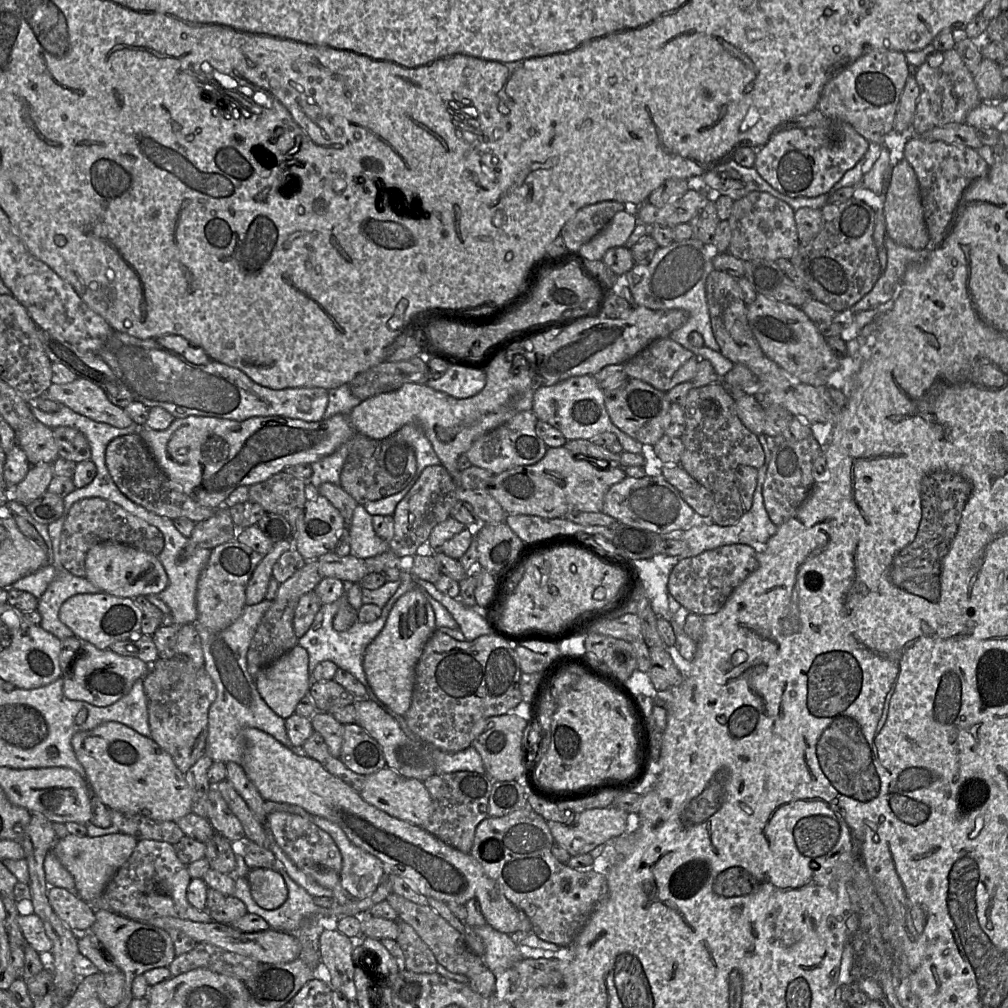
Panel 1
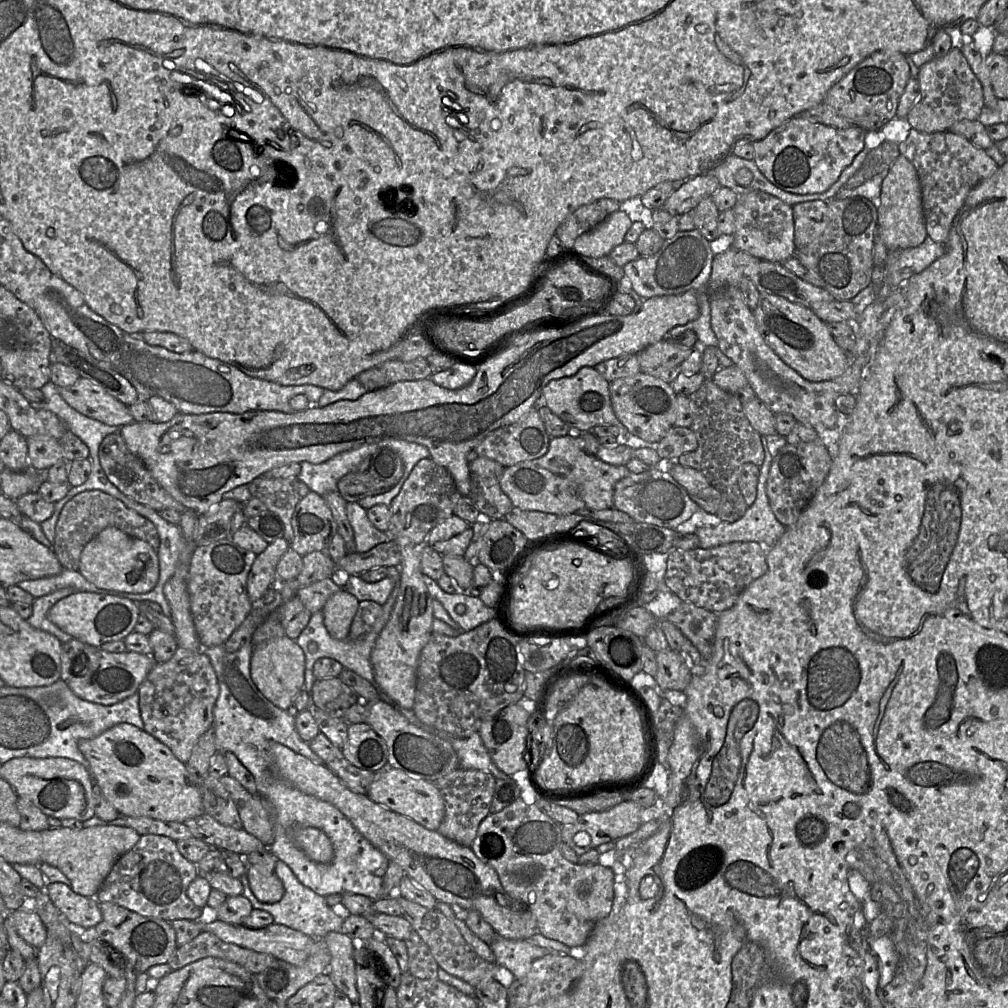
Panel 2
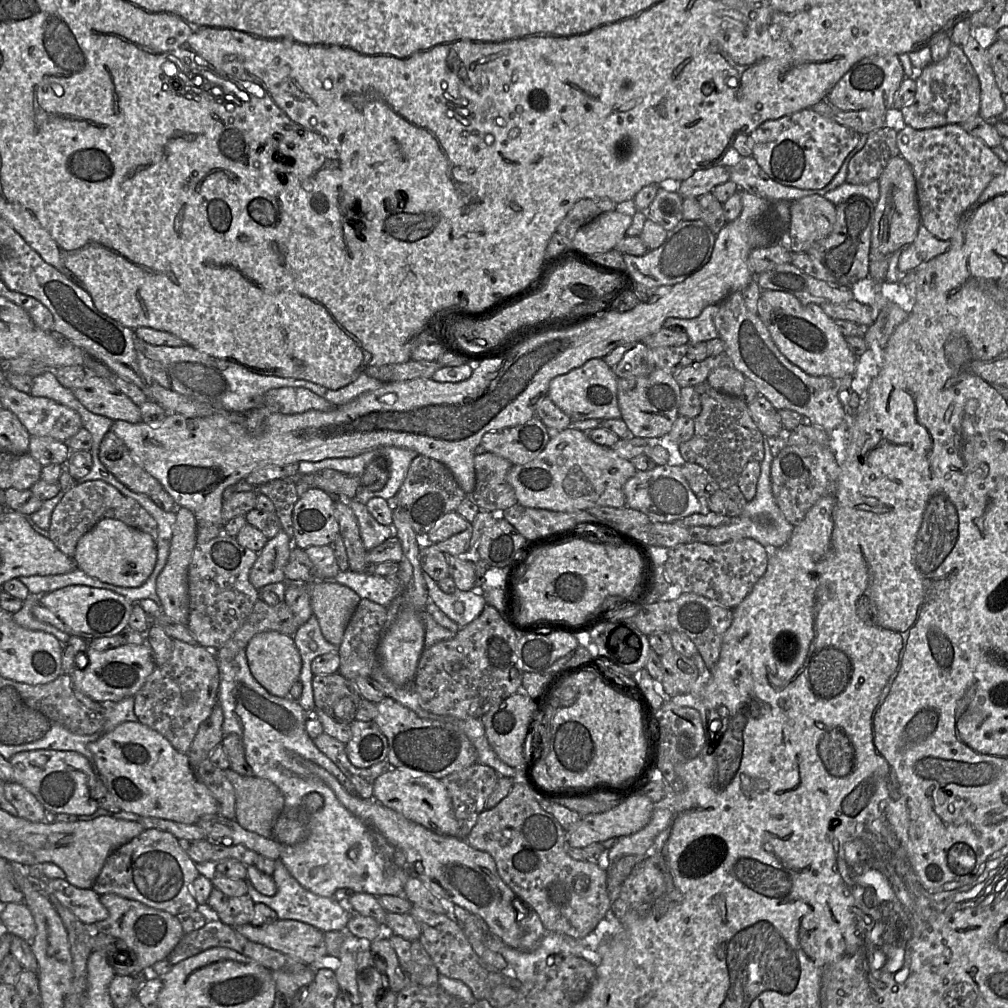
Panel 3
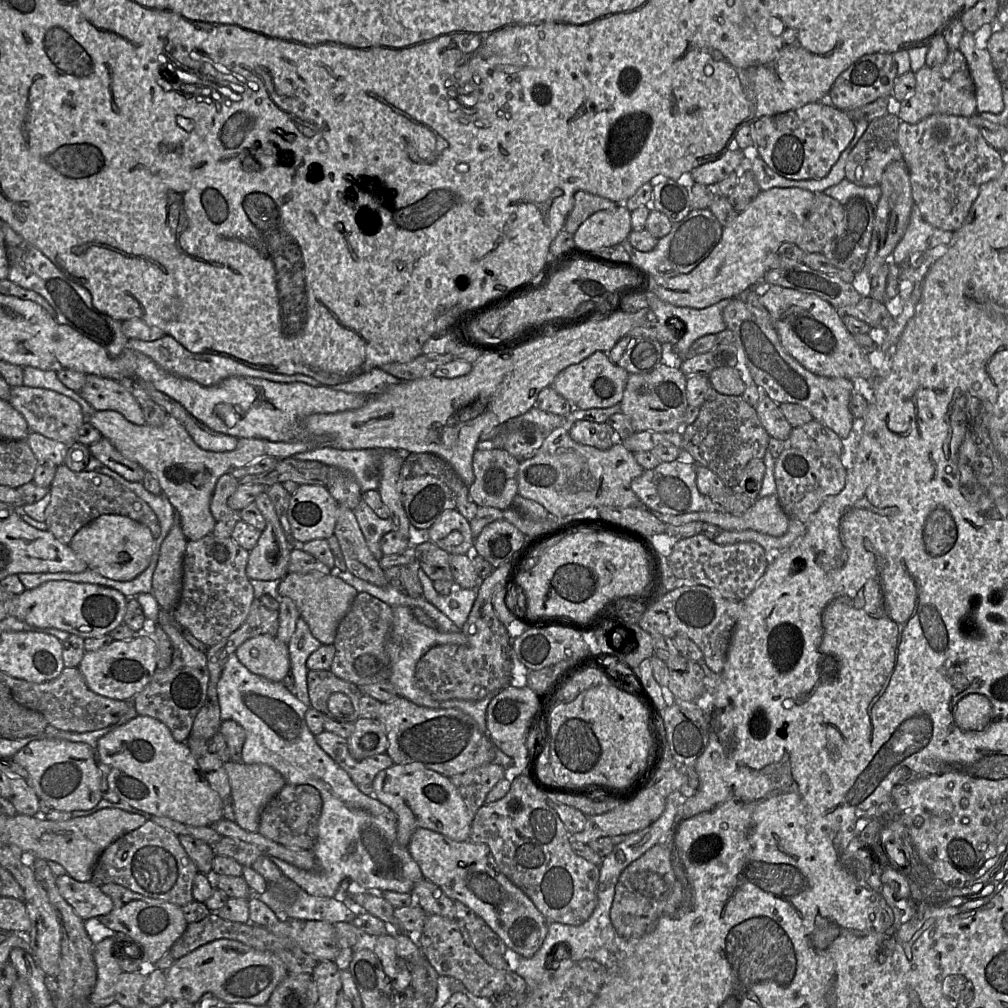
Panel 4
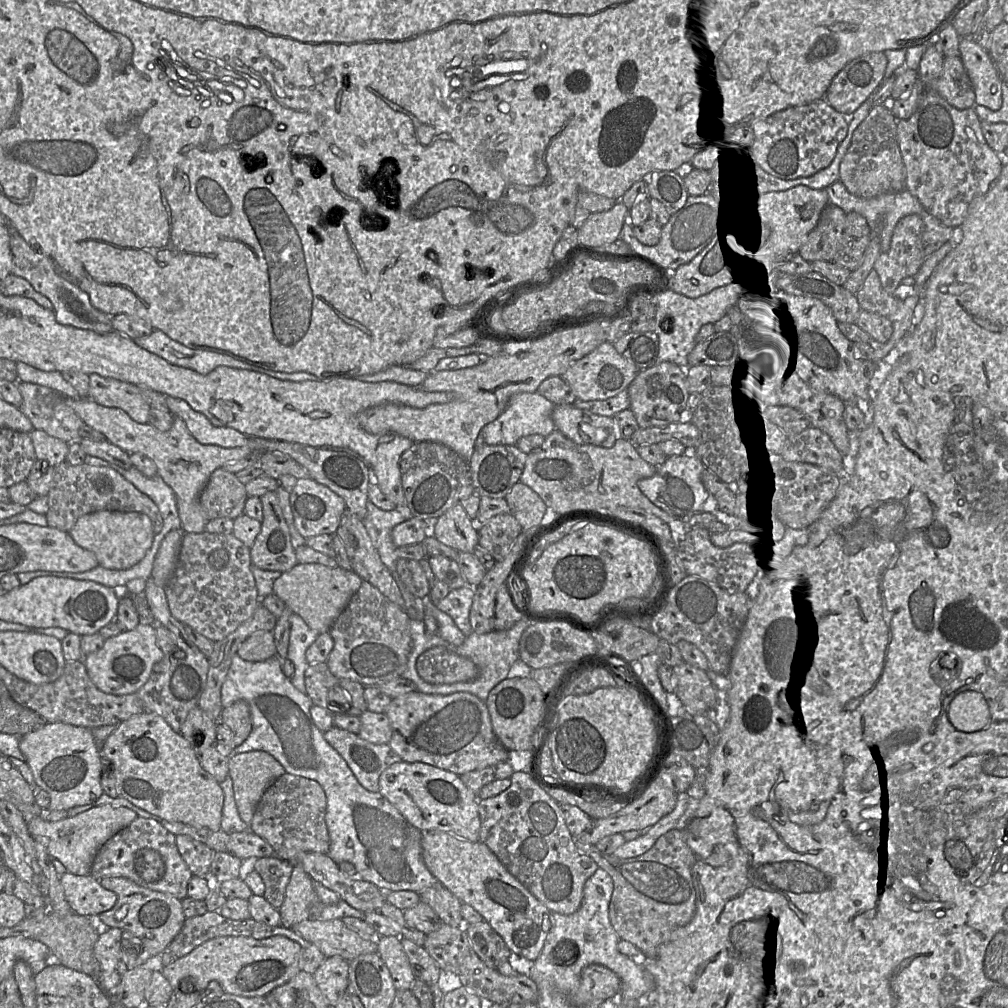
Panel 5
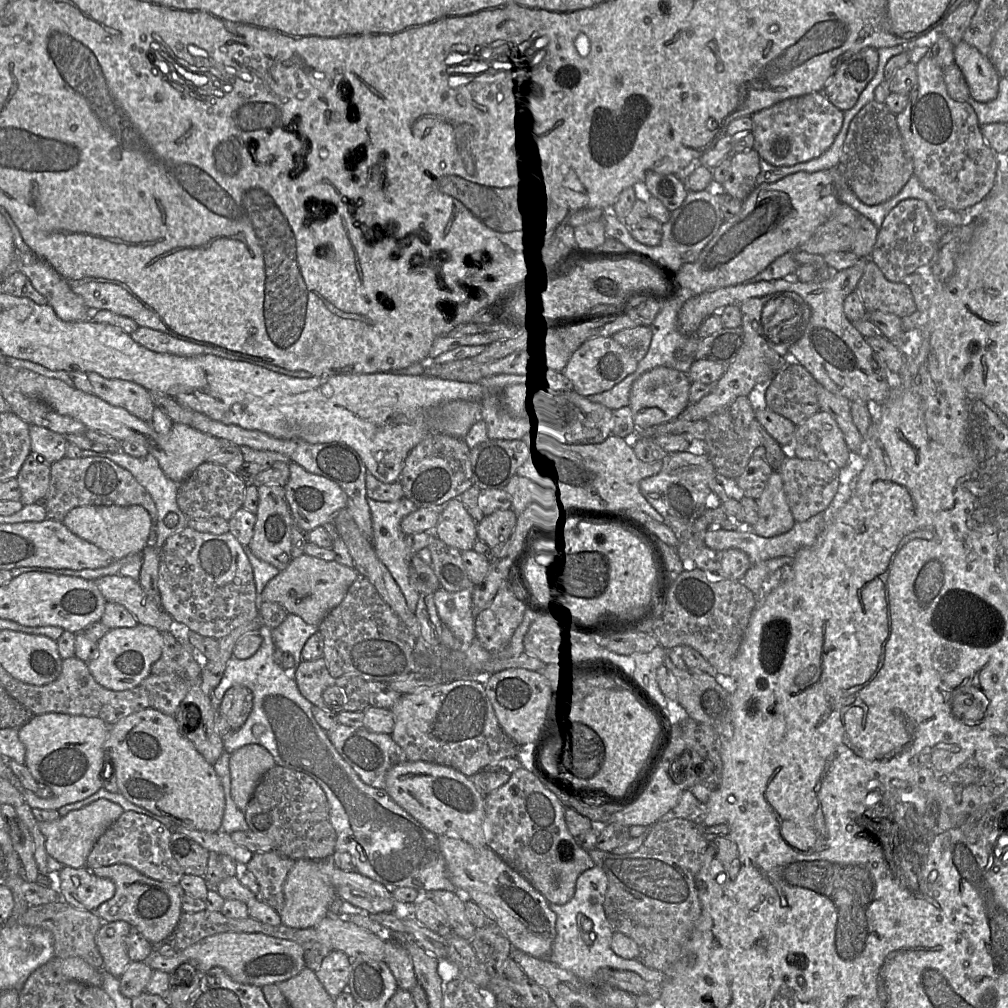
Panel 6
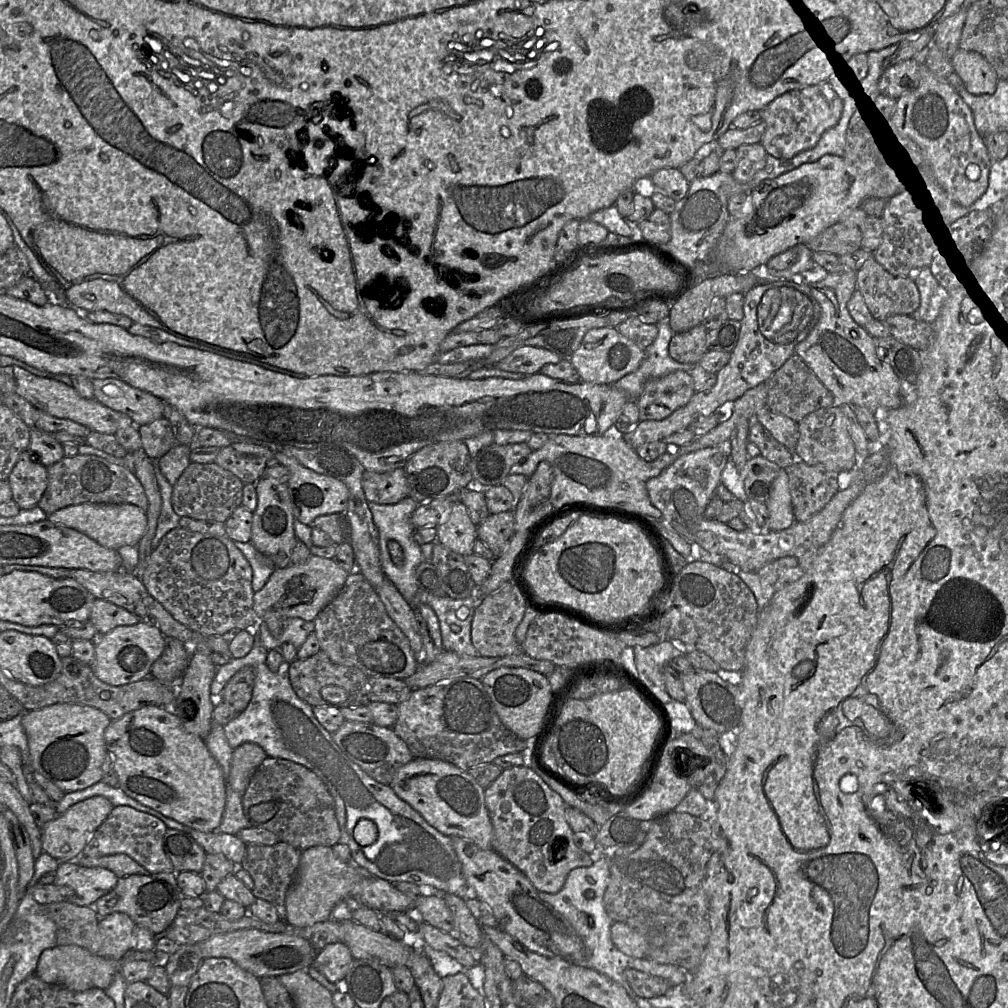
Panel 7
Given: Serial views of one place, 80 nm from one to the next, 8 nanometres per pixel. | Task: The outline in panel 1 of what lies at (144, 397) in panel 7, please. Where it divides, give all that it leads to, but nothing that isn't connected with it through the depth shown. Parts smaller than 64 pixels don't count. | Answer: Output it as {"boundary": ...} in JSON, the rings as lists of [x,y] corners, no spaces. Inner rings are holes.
{"boundary":[[[81,377],[71,383],[51,384],[45,397],[96,422],[117,428],[133,424],[124,409],[111,403],[99,386]]]}

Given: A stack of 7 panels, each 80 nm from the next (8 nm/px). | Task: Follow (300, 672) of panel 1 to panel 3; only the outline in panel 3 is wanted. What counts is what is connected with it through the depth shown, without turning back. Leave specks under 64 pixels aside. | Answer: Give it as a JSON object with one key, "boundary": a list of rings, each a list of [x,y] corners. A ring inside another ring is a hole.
{"boundary":[[[276,631],[260,632],[244,648],[251,674],[270,694],[287,697],[292,685],[299,680],[302,662],[292,636]]]}

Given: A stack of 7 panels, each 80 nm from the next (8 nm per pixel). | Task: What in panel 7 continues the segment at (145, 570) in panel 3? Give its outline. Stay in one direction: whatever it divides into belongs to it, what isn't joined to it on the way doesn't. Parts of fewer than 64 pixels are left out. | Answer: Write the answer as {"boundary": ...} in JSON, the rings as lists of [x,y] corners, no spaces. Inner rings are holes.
{"boundary":[[[82,503],[61,508],[49,515],[47,520],[75,529],[100,545],[118,550],[123,546],[136,546],[147,529],[144,510],[132,504]]]}

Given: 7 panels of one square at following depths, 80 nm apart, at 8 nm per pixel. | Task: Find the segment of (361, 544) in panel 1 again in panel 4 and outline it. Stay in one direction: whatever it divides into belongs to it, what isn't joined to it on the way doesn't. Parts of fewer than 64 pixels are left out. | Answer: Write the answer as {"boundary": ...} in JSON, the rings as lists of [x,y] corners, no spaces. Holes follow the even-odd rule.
{"boundary":[[[363,500],[352,511],[355,514],[368,548],[376,559],[380,560],[383,556],[380,549],[380,541],[385,534],[396,530],[395,523],[390,517],[387,519],[379,518]]]}

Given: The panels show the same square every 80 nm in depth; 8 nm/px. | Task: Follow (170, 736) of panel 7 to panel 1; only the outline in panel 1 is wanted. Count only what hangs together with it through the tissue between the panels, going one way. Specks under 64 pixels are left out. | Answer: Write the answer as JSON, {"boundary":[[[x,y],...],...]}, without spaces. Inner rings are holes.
{"boundary":[[[107,722],[94,729],[75,733],[71,745],[85,770],[92,794],[110,810],[168,822],[176,822],[192,812],[192,791],[185,774],[152,738],[124,724]]]}

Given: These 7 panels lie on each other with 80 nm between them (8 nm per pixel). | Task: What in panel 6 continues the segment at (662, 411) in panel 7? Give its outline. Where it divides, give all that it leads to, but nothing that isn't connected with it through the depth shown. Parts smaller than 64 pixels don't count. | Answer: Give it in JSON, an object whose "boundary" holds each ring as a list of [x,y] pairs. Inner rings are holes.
{"boundary":[[[665,366],[653,368],[638,377],[632,384],[629,395],[636,433],[677,418],[689,404],[690,387],[691,381],[687,373]]]}

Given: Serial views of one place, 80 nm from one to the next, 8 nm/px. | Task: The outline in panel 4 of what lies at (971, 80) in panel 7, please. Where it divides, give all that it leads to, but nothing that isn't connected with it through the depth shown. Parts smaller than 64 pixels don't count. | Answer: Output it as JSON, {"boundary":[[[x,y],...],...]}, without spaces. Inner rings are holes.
{"boundary":[[[965,32],[957,49],[964,55],[975,85],[977,113],[1002,112],[1003,87],[985,46],[975,38],[973,33]]]}

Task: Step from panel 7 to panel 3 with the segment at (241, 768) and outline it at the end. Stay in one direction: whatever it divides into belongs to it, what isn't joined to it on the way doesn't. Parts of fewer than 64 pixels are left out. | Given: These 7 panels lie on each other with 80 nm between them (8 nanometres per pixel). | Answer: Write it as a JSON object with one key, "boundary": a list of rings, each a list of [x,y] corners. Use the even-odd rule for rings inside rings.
{"boundary":[[[231,768],[224,772],[234,789],[237,823],[245,830],[271,837],[273,825],[285,806],[280,789],[264,778],[242,776]]]}

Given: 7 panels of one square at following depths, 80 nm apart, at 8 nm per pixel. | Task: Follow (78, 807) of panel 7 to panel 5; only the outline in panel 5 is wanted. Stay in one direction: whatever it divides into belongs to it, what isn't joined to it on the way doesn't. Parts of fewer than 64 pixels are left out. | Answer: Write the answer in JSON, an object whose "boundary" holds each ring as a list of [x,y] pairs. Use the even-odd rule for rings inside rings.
{"boundary":[[[104,804],[56,822],[43,820],[36,815],[27,823],[27,829],[35,842],[41,843],[48,855],[61,862],[67,872],[85,876],[90,874],[100,848],[137,817],[138,815],[128,808]]]}

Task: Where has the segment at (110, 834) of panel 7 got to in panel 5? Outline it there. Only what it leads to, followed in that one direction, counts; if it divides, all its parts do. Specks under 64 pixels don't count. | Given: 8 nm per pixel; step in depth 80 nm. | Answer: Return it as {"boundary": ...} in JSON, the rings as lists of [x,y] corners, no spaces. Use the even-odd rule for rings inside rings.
{"boundary":[[[138,816],[100,848],[90,875],[99,882],[109,877],[126,878],[145,889],[170,894],[183,900],[187,897],[187,885],[193,874],[178,852],[175,838],[157,820]]]}

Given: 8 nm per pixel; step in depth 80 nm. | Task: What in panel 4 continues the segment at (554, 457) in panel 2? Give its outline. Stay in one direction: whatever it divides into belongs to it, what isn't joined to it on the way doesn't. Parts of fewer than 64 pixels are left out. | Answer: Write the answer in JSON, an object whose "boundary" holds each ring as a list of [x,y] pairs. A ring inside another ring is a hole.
{"boundary":[[[564,418],[564,424],[546,436],[538,451],[531,458],[521,461],[516,479],[520,496],[539,503],[549,514],[564,517],[603,506],[646,508],[631,488],[632,480],[643,472],[644,469],[636,461],[634,453],[622,441],[606,450],[577,443],[570,437],[567,419]]]}

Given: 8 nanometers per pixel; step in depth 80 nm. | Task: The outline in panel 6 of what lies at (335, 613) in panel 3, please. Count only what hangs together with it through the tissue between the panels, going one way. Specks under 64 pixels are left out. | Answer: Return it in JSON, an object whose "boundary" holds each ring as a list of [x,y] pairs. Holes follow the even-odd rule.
{"boundary":[[[303,554],[293,559],[285,570],[280,571],[267,583],[258,596],[258,612],[261,602],[276,602],[286,610],[287,615],[297,615],[305,623],[318,627],[327,614],[342,602],[358,576],[353,567]]]}

